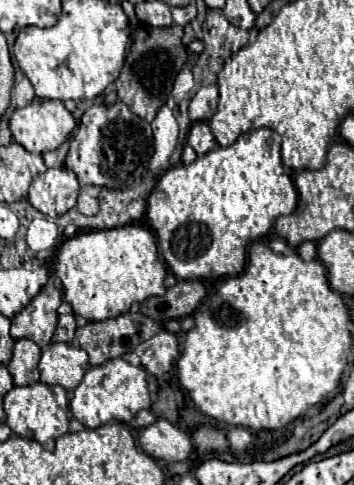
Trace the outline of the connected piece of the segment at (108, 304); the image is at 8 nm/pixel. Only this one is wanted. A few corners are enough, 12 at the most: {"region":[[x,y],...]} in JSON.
{"region":[[134,223],[66,239],[52,261],[86,321],[166,293],[156,235]]}

